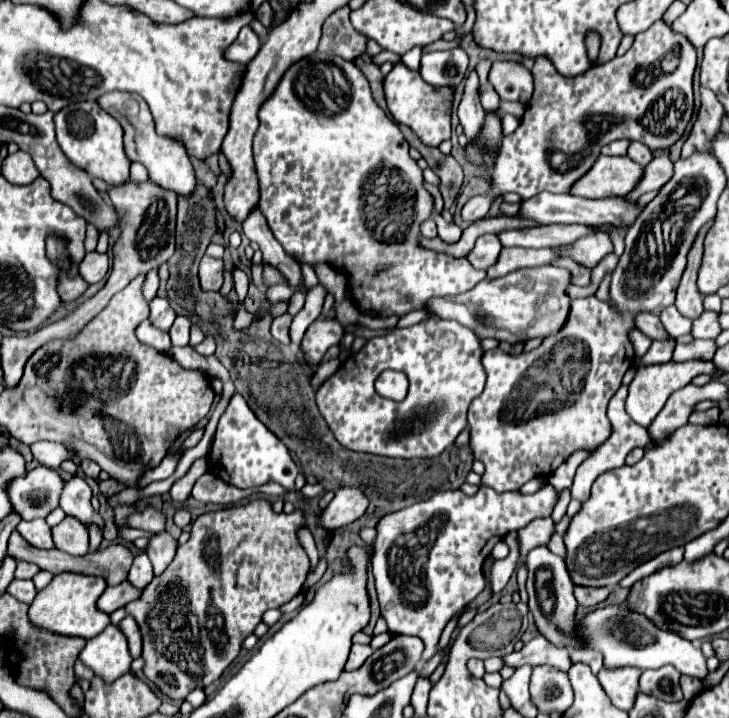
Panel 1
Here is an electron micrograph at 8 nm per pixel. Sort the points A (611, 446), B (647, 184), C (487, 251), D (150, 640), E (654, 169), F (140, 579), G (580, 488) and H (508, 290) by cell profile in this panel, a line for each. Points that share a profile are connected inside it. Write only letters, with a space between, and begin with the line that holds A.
A G
B E
C
D
F
H

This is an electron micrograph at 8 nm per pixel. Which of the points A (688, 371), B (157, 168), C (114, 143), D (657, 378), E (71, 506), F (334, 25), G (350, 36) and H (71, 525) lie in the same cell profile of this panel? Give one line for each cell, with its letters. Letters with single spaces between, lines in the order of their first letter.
A D
B
C
E
F G
H

